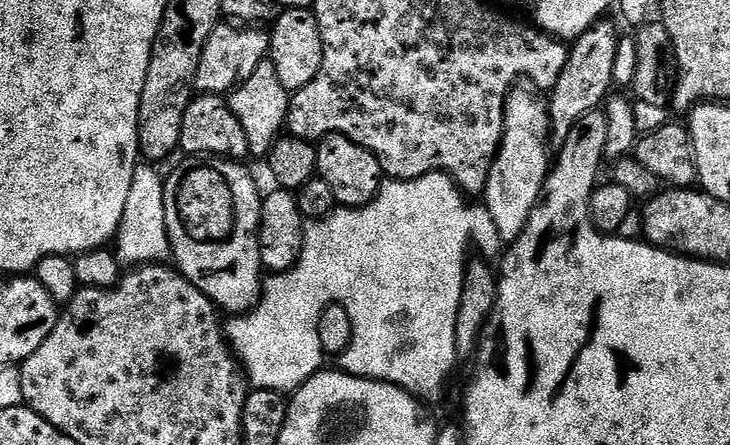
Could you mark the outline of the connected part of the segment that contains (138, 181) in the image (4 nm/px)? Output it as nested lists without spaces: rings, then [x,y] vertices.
[[[137,167],[134,182],[130,182],[126,210],[122,214],[120,230],[114,241],[114,251],[124,266],[156,266],[159,265],[159,260],[169,259],[172,256],[172,246],[166,226],[165,177],[159,176],[152,168],[155,167]]]

